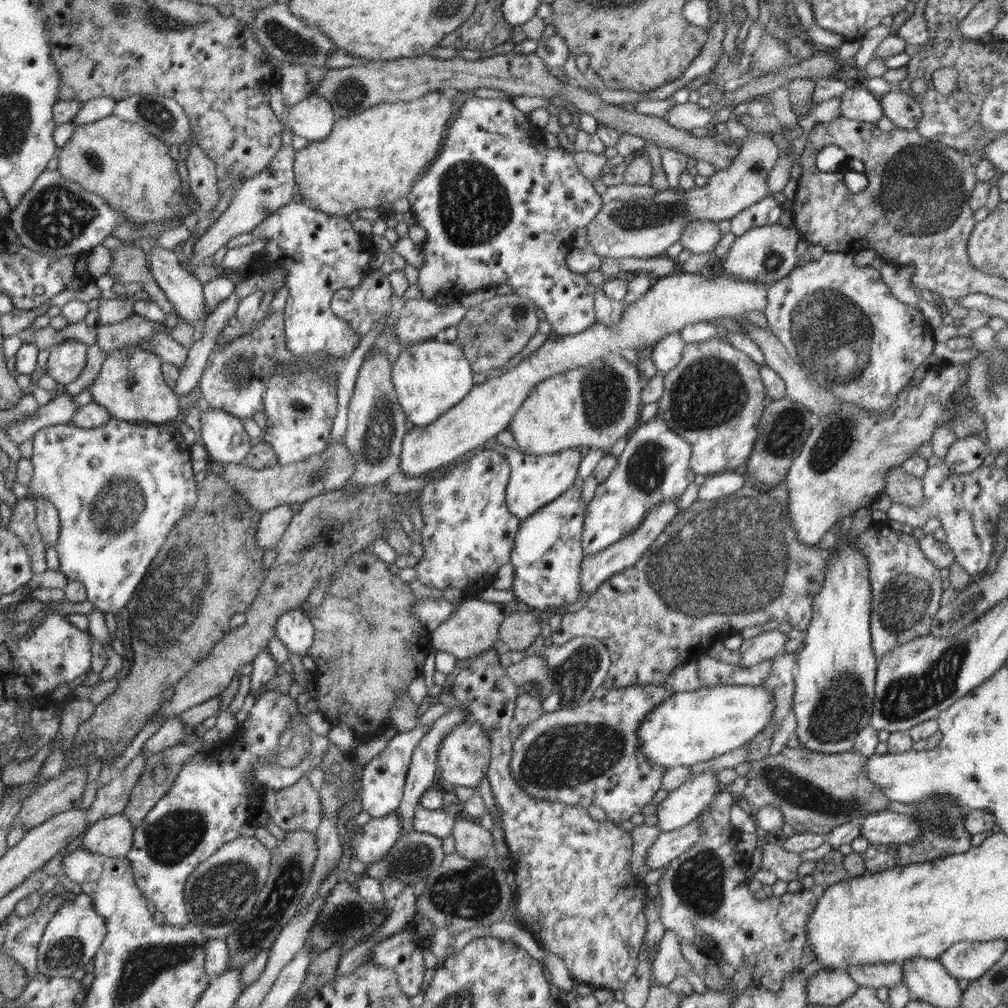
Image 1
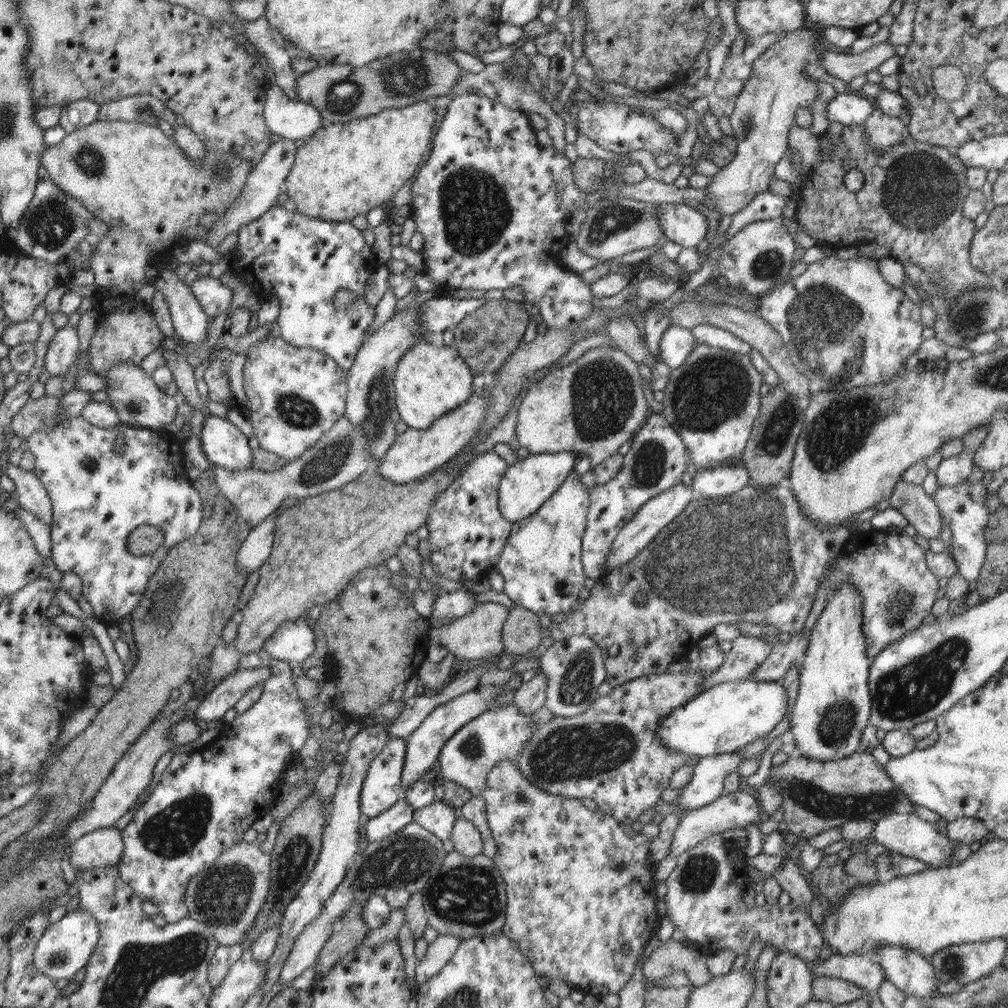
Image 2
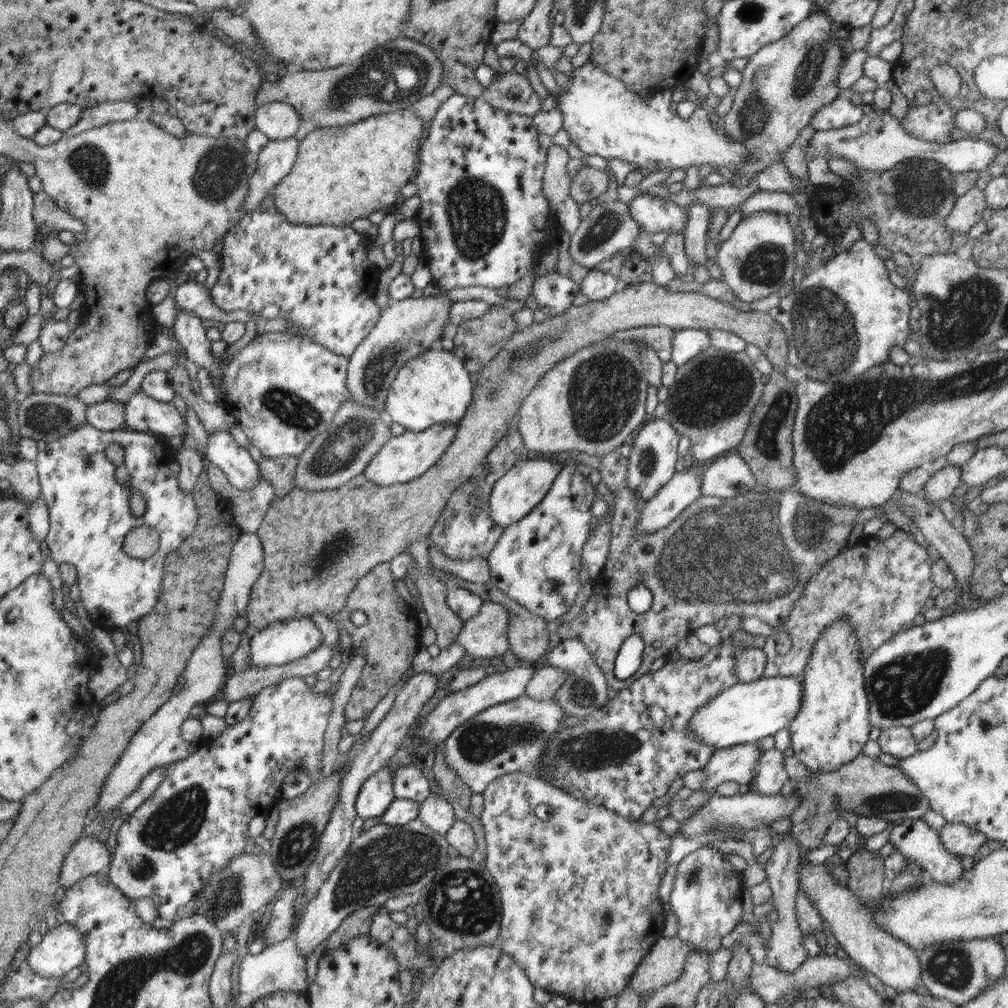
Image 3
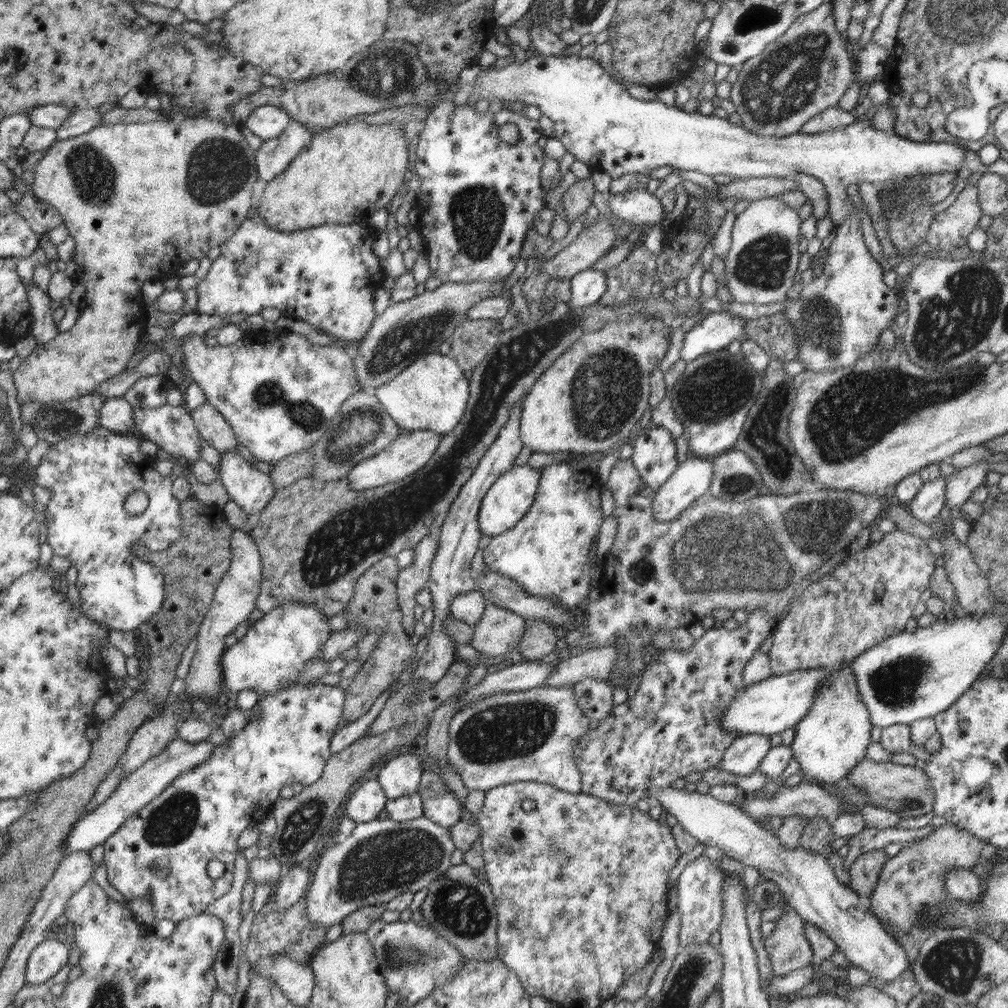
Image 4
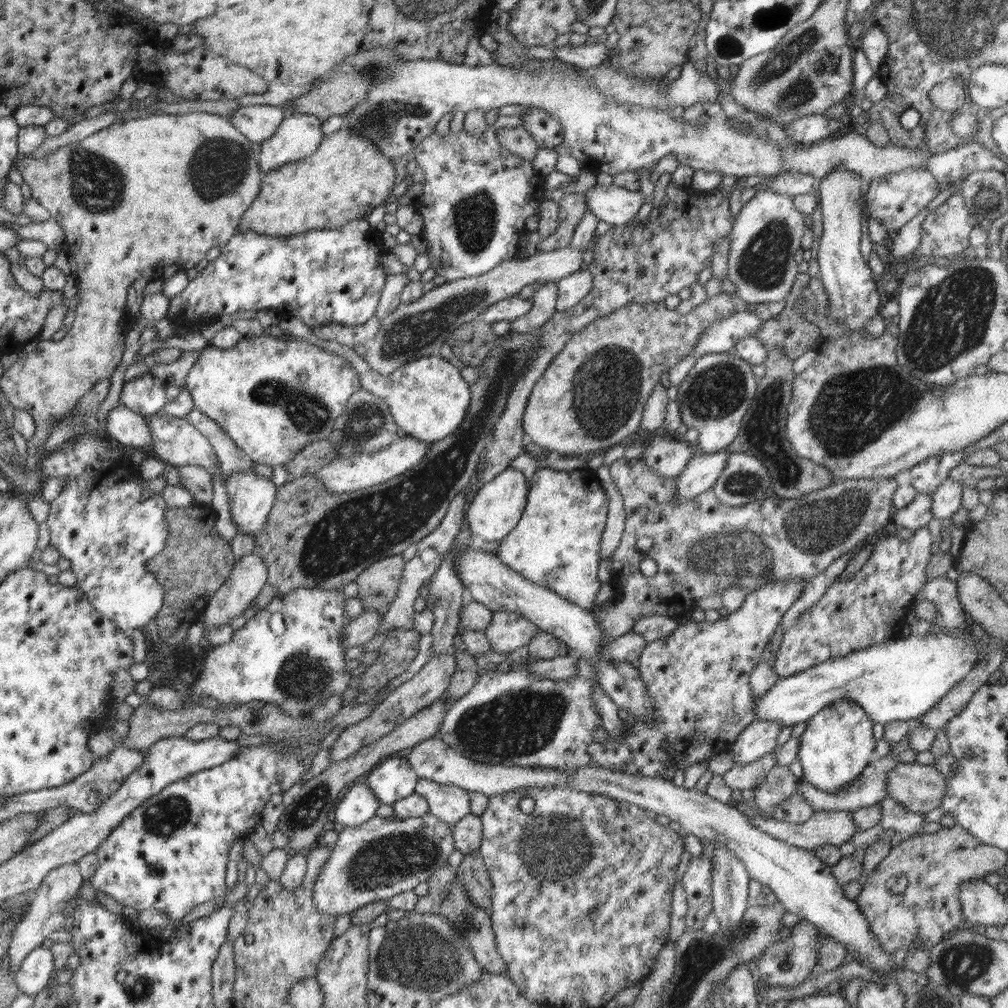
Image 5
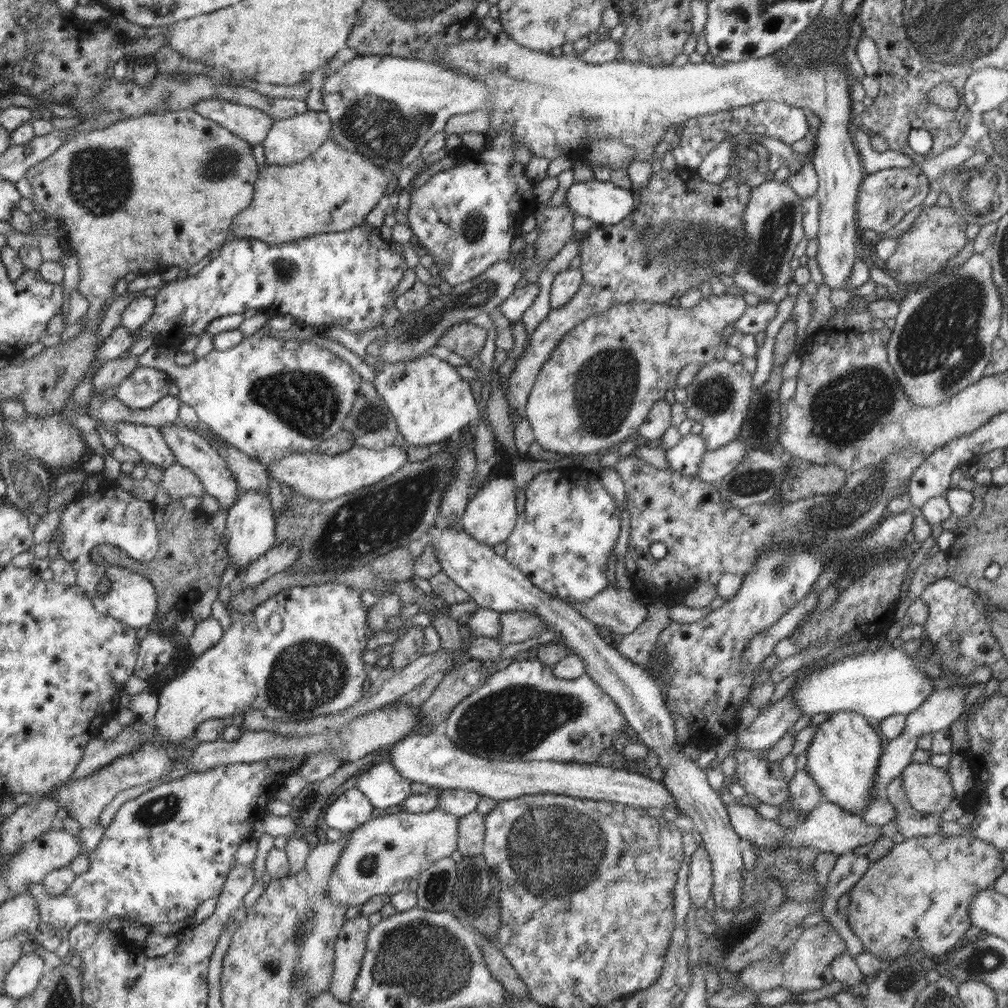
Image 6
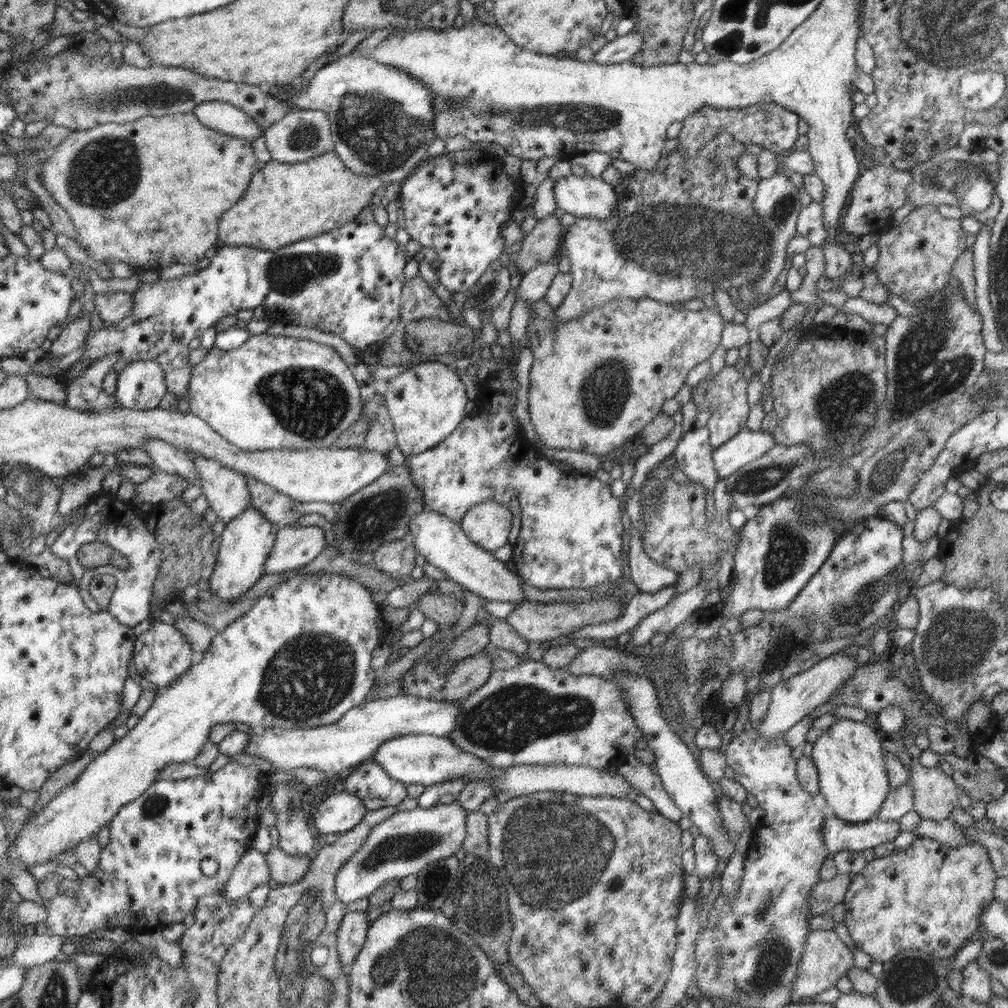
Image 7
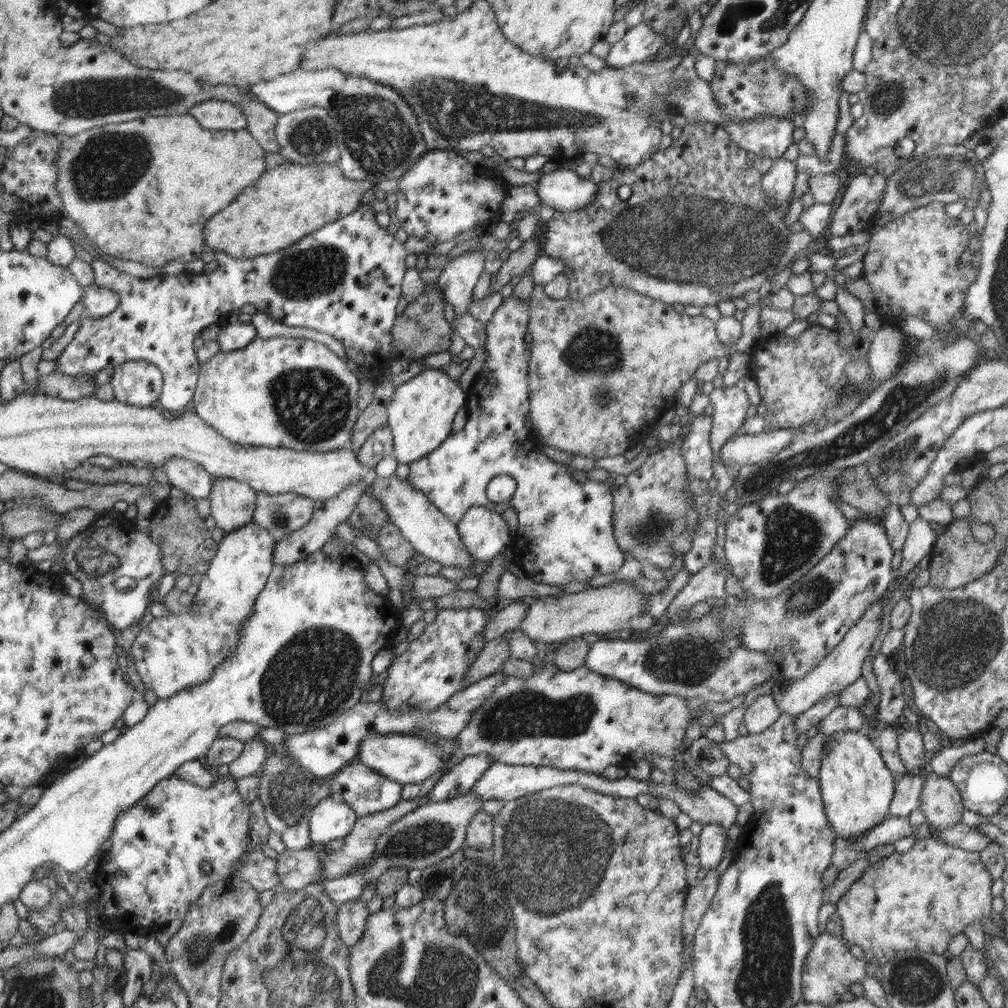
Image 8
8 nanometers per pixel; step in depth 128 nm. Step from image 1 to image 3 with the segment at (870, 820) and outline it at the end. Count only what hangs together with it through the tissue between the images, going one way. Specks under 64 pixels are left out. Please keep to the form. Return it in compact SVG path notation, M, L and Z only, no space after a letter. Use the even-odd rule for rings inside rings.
M904 818L893 823L898 823L898 825L894 825L892 828L888 842L900 850L906 859L913 860L924 868L925 880L935 880L936 882L947 884L948 882L956 882L963 876L965 870L962 868L961 858L950 854L943 847L939 832L932 830L927 823L922 821L922 818Z

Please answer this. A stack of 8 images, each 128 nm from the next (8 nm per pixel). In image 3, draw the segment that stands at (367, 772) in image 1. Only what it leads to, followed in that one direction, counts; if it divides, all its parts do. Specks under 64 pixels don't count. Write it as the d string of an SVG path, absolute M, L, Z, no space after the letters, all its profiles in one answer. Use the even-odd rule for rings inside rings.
M385 764L376 774L362 783L355 809L364 820L382 816L388 805L396 799L393 789L393 771Z

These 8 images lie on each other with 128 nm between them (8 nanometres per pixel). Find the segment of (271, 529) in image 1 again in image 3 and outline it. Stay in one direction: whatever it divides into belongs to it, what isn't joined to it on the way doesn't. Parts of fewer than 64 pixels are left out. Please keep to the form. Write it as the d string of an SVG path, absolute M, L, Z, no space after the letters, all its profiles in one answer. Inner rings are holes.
M242 533L234 543L232 556L225 573L224 590L220 596L216 610L216 618L212 620L210 634L200 639L193 653L190 655L183 676L186 680L184 687L173 695L166 703L148 719L134 733L126 750L119 758L115 768L107 776L99 800L102 813L110 822L114 820L111 814L119 809L119 804L140 784L140 781L153 768L166 767L171 762L186 758L198 749L198 743L186 742L181 737L182 723L189 717L190 709L198 703L212 702L221 693L230 673L230 665L221 653L222 631L233 629L234 619L244 616L250 590L258 581L264 566L264 549L256 533Z

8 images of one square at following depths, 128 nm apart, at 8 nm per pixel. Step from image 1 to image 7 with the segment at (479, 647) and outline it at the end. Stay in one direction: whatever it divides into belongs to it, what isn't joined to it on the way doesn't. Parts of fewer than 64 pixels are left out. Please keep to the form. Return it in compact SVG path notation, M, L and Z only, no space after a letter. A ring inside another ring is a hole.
M604 598L604 600L592 600L592 602L582 602L582 604L564 604L564 602L532 603L529 601L521 602L516 605L515 609L505 619L518 636L525 641L532 643L546 642L554 640L560 636L571 636L580 629L588 625L599 623L610 623L618 617L620 613L620 602Z

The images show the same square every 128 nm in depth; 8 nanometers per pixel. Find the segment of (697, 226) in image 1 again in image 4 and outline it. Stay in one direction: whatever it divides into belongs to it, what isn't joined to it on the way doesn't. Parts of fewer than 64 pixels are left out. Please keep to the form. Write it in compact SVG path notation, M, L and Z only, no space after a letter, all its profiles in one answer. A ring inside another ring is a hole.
M631 190L618 194L606 194L611 215L636 225L662 225L664 209L654 194Z

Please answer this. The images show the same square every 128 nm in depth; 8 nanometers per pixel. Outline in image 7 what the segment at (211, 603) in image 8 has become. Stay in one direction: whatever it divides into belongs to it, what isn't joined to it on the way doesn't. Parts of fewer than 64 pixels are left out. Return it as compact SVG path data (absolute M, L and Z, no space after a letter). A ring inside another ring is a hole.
M249 506L240 516L226 524L221 534L221 546L214 572L207 582L207 588L212 591L214 597L222 601L236 601L256 585L256 581L264 575L264 565L274 547L279 530L277 524L268 520L265 514L253 506ZM152 622L150 629L136 637L133 648L134 666L138 674L155 684L160 690L168 689L177 678L180 678L194 662L192 645L188 639L169 625Z

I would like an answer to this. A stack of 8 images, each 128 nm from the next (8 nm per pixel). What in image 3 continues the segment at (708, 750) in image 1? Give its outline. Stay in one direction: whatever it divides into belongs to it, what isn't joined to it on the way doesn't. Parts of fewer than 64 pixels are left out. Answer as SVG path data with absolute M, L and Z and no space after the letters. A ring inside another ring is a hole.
M760 677L722 691L708 701L689 722L691 731L708 746L726 748L737 744L756 743L789 726L802 703L801 677Z

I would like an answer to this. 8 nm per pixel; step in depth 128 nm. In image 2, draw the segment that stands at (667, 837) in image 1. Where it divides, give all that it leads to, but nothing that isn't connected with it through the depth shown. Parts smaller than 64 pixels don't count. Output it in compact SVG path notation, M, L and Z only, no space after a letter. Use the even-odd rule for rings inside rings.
M736 791L727 795L720 795L714 802L708 806L701 806L694 810L688 811L684 815L676 831L672 834L671 850L669 855L676 858L685 850L694 848L698 843L705 840L707 837L724 833L729 828L746 828L749 824L753 824L760 828L762 820L765 820L765 814L761 810L759 801L752 797L749 793Z

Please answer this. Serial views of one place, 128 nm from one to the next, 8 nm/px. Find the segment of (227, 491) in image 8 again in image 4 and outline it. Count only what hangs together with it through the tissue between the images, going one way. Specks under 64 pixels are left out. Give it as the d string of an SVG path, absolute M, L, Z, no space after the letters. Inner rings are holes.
M168 403L156 408L133 408L133 417L135 429L145 440L151 440L158 448L185 459L190 465L198 461L200 456L201 434L194 424L194 415L178 406L172 406Z

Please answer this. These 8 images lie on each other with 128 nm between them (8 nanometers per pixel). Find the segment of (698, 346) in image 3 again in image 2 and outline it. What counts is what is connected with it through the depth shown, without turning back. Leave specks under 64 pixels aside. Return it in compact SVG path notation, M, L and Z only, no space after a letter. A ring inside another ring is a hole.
M671 324L659 342L659 356L664 364L674 370L686 362L697 343L691 329Z

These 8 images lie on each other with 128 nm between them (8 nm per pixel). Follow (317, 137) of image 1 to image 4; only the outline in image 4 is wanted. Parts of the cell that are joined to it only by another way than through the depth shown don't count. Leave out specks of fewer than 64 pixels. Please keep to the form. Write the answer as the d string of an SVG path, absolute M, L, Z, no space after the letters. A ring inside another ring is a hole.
M271 105L258 106L245 121L246 128L262 140L280 136L292 122L286 111Z

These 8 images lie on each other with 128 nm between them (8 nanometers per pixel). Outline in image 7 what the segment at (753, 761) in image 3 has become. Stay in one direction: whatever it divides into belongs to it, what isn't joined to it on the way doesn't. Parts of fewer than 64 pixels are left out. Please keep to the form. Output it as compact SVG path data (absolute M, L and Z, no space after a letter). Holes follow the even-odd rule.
M838 651L802 673L797 673L788 679L781 679L781 682L771 689L770 707L762 722L756 726L756 731L762 733L767 739L785 733L802 718L814 712L815 708L830 701L838 693L838 689L855 674L858 667L852 655L846 654L845 651Z

